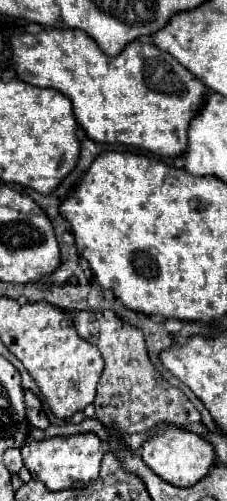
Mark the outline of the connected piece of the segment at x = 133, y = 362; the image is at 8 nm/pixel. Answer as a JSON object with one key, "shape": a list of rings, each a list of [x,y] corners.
{"shape":[[[89,311],[71,313],[71,317],[77,327],[77,333],[91,345],[97,345],[97,349],[105,361],[105,371],[97,383],[97,395],[93,401],[95,411],[97,411],[95,417],[105,427],[117,429],[119,433],[121,431],[123,433],[143,433],[161,421],[167,421],[173,425],[201,421],[199,411],[187,399],[187,395],[181,389],[169,385],[161,377],[161,373],[153,367],[153,363],[147,357],[147,349],[145,349],[141,331],[127,325],[113,311],[101,311],[101,315],[97,315],[101,319],[97,319]]]}

